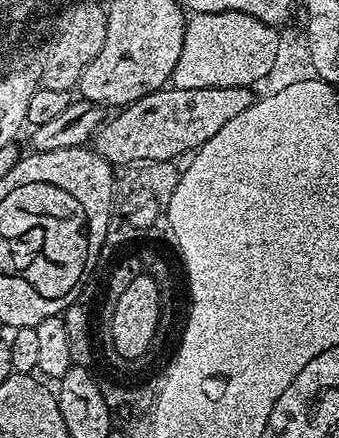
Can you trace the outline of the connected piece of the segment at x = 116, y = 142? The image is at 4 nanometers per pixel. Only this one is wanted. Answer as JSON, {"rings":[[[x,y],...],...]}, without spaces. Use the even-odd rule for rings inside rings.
{"rings":[[[246,86],[202,87],[201,90],[165,87],[113,112],[116,114],[113,117],[111,114],[96,130],[94,148],[113,167],[135,161],[176,161],[183,153],[188,155],[203,147],[206,139],[214,139],[253,100],[253,90]]]}

